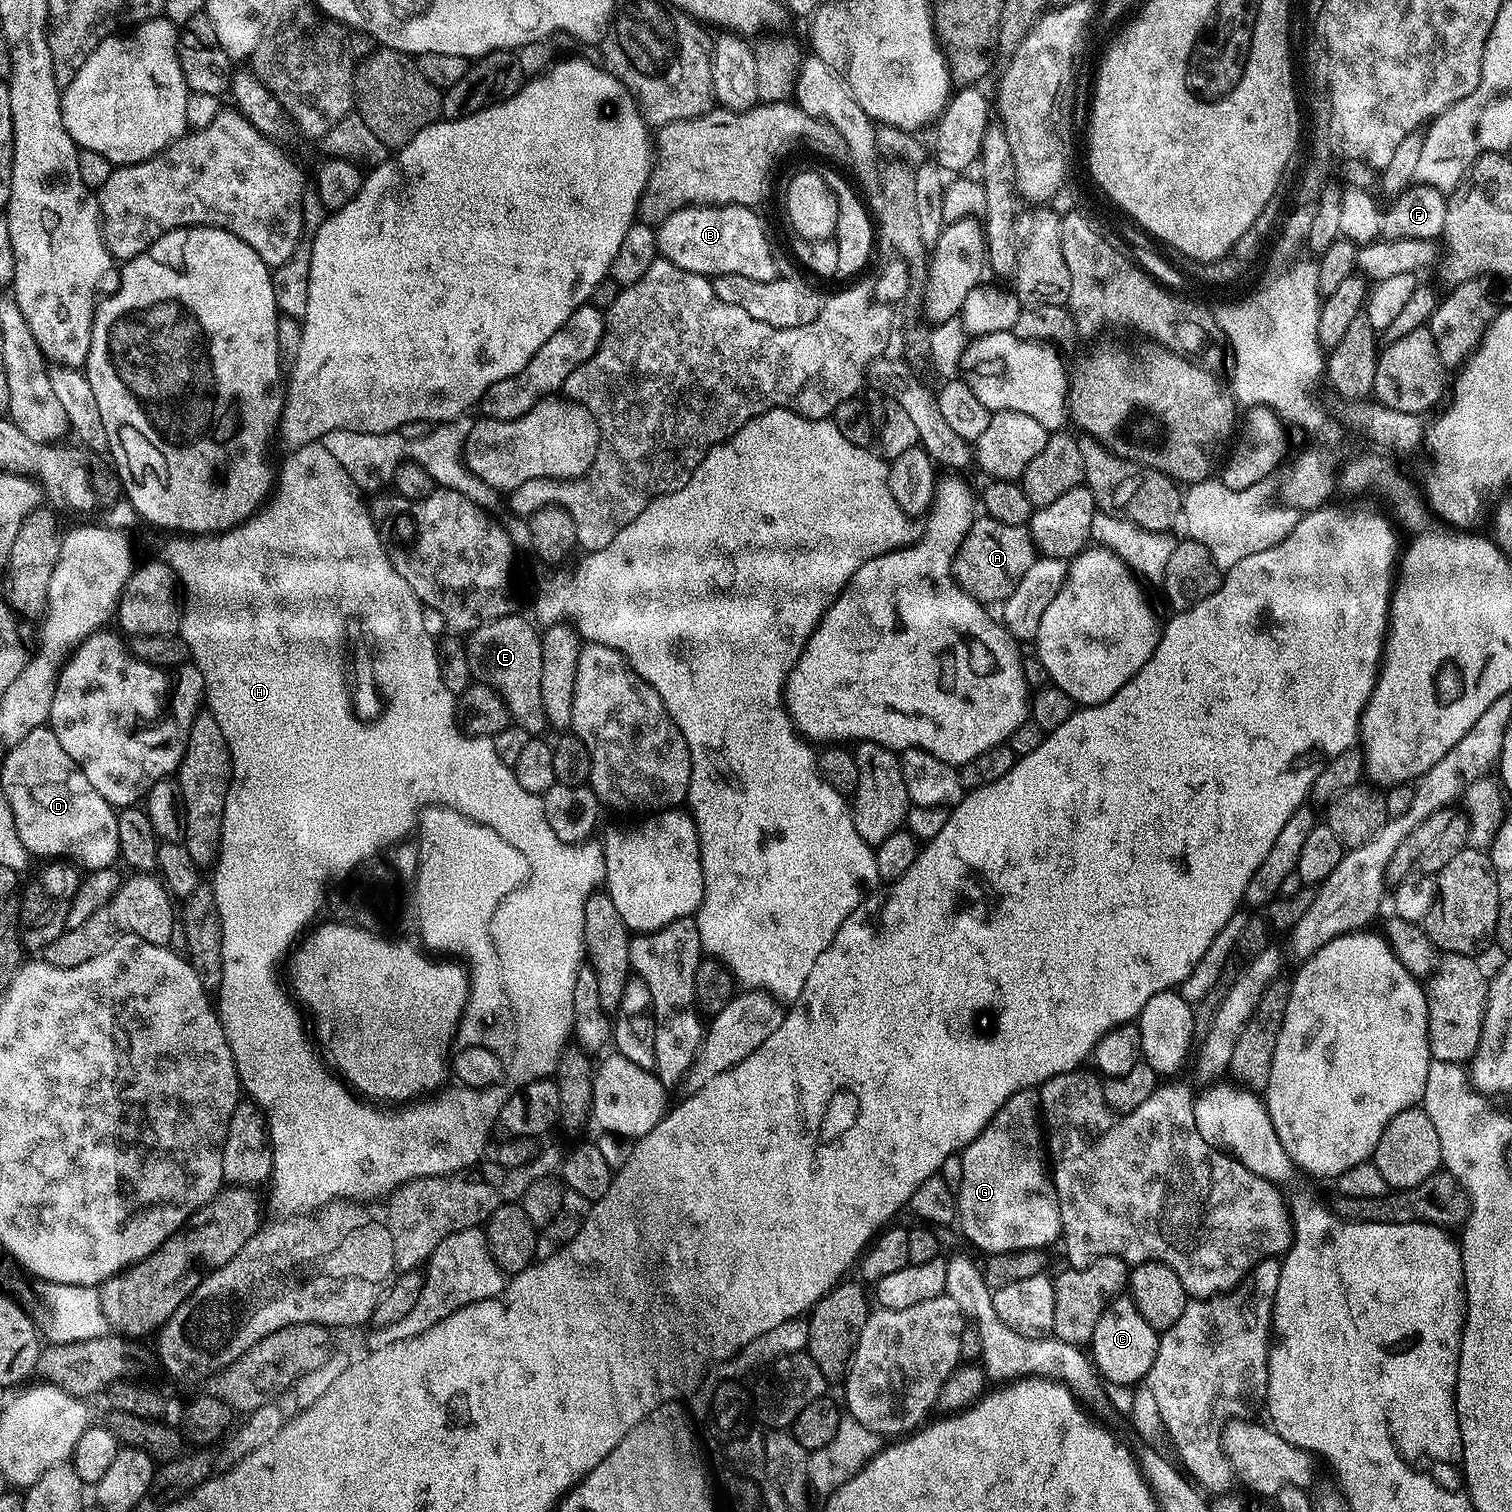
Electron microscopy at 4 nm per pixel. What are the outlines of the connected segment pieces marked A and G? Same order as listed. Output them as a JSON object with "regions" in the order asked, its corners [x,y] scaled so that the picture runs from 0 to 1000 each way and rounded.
{"regions":[[[[649,341],[642,348],[636,361],[630,369],[630,382],[634,388],[642,396],[651,401],[661,400],[668,393],[671,388],[684,374],[687,370],[687,363],[679,349],[665,348],[665,345],[656,344],[653,341]]],[[[679,720],[679,721],[673,721],[673,724],[671,724],[665,730],[660,734],[660,737],[657,737],[657,739],[655,739],[655,742],[649,747],[649,750],[647,750],[647,753],[644,753],[644,755],[642,755],[636,763],[636,784],[632,792],[632,800],[634,802],[634,812],[638,814],[638,817],[642,822],[649,825],[651,829],[657,828],[682,828],[683,827],[690,827],[692,823],[696,823],[702,819],[701,816],[701,793],[698,789],[698,782],[696,780],[694,768],[692,767],[692,754],[689,751],[689,739],[688,737],[688,724],[685,720]]]]}

